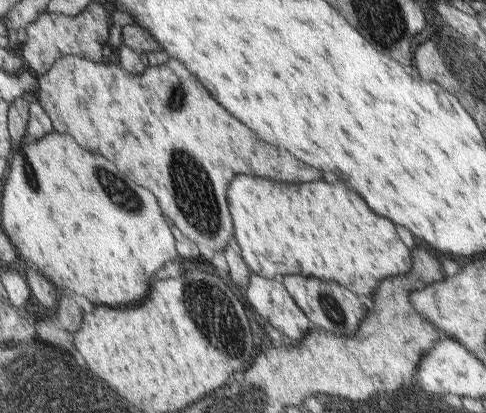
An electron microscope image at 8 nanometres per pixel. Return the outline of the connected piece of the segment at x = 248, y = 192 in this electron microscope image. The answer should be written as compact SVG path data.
M237 176L229 190L230 211L234 218L235 240L242 250L244 261L253 273L266 279L290 275L315 277L339 283L366 302L370 301L378 284L387 277L407 274L414 265L411 246L403 242L399 226L383 216L375 216L353 188L345 184L279 184L263 178Z

